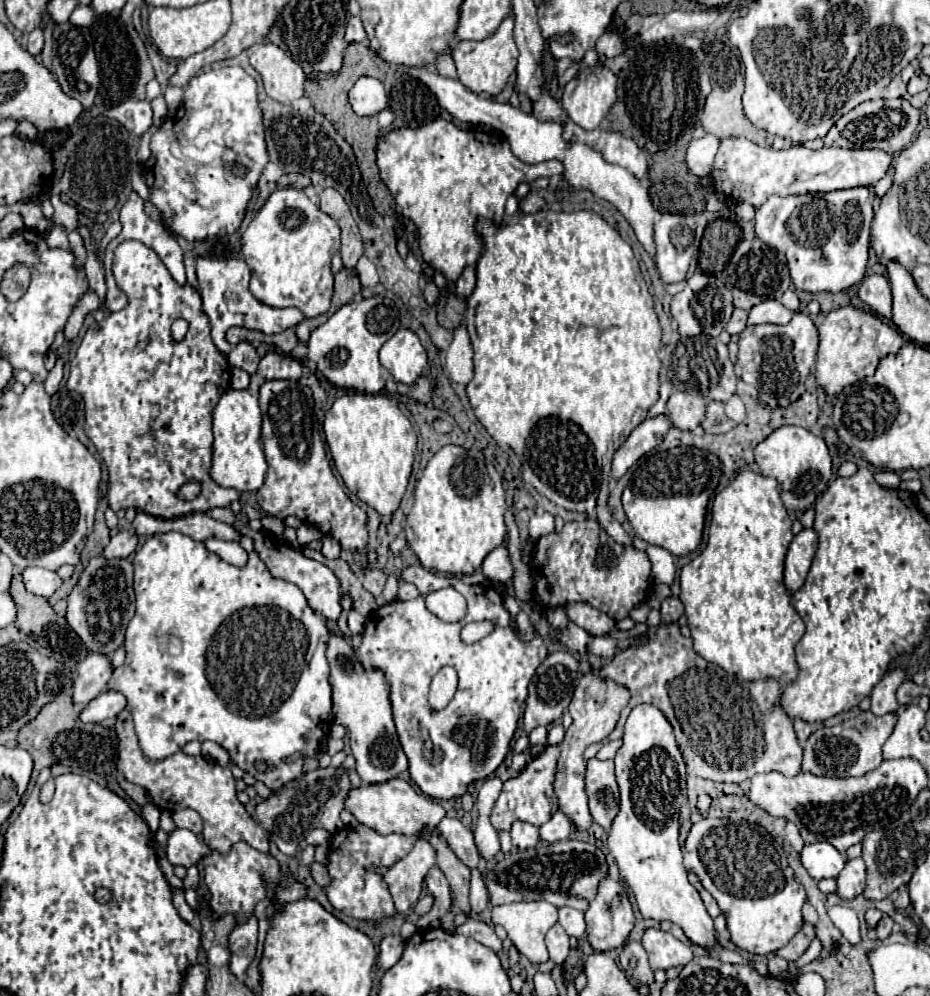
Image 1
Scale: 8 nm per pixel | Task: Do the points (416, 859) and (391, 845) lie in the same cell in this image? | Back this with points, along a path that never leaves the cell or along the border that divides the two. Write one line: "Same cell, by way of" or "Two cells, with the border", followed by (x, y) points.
Two cells, with the border (386, 869), (394, 866), (401, 858), (405, 858), (415, 847), (418, 837)

